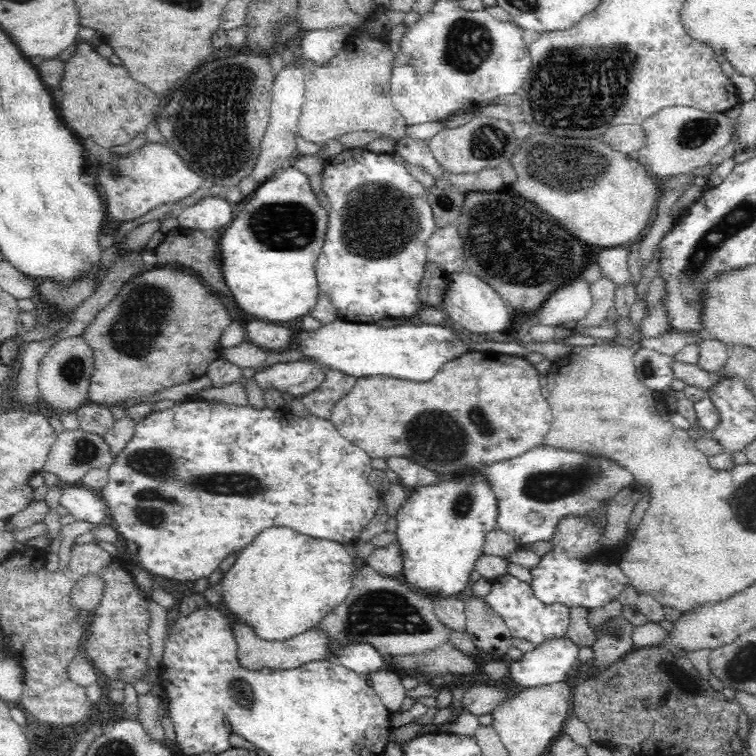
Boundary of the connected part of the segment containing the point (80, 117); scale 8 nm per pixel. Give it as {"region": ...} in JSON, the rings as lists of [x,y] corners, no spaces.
{"region":[[[77,39],[75,41],[75,50],[63,62],[63,77],[61,80],[62,98],[60,116],[64,118],[63,122],[68,124],[74,132],[80,134],[92,134],[92,138],[98,142],[100,146],[118,146],[122,142],[128,142],[138,132],[145,132],[146,126],[152,120],[154,114],[158,113],[158,102],[163,97],[157,95],[146,85],[138,80],[134,80],[127,68],[122,64],[114,64],[96,52],[96,47],[92,46],[92,42]]]}

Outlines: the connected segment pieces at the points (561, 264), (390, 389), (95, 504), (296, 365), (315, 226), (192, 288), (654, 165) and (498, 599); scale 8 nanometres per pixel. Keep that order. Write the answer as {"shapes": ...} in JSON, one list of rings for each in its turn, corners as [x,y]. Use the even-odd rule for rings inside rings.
{"shapes":[[[[509,189],[468,190],[455,224],[463,244],[465,266],[489,282],[509,303],[512,311],[538,308],[554,288],[574,278],[584,267],[586,256],[580,242],[566,230],[558,228],[556,222],[532,202],[520,195],[514,196]]],[[[467,351],[465,354],[460,355],[459,358],[451,359],[449,362],[442,364],[439,372],[429,382],[415,382],[382,376],[358,379],[353,386],[353,390],[350,390],[334,404],[330,419],[344,438],[349,439],[356,446],[362,447],[362,450],[365,450],[370,455],[370,458],[376,458],[376,456],[378,458],[386,458],[390,454],[405,454],[415,458],[435,474],[446,475],[447,472],[458,471],[459,468],[478,467],[479,464],[488,466],[491,462],[512,458],[512,456],[522,454],[524,450],[528,450],[532,446],[538,446],[539,443],[545,442],[550,426],[553,423],[553,413],[548,400],[542,396],[540,391],[542,390],[539,384],[540,377],[535,366],[518,354],[504,354],[493,351]]],[[[63,483],[60,487],[59,504],[67,508],[75,520],[92,524],[102,522],[109,516],[109,508],[98,492],[82,483]]],[[[286,362],[271,366],[265,373],[260,371],[258,374],[258,383],[264,388],[273,385],[281,392],[287,391],[290,395],[301,398],[304,394],[318,388],[328,378],[329,368],[324,368],[314,362]]],[[[294,165],[270,174],[258,183],[250,194],[250,200],[234,218],[232,206],[223,192],[219,196],[206,196],[199,202],[184,209],[179,209],[176,217],[180,227],[197,227],[202,230],[216,230],[225,227],[224,234],[218,239],[218,254],[226,277],[226,282],[233,290],[238,305],[254,317],[272,322],[288,322],[308,314],[316,304],[319,284],[315,271],[315,262],[321,253],[329,221],[329,210],[320,204],[312,190],[310,178]]],[[[151,267],[124,283],[114,298],[86,324],[83,334],[90,340],[94,352],[87,397],[92,404],[112,406],[133,397],[150,396],[172,385],[207,375],[209,365],[220,358],[220,337],[231,322],[232,317],[218,296],[208,293],[208,289],[196,279],[176,269]]],[[[674,105],[662,107],[656,114],[644,120],[643,128],[646,131],[647,141],[640,148],[640,152],[648,160],[648,169],[650,172],[661,182],[680,174],[688,174],[688,172],[699,166],[708,165],[714,154],[730,142],[730,136],[733,134],[732,122],[726,113],[713,113],[700,110],[697,106]]],[[[507,573],[492,580],[491,591],[485,597],[494,611],[504,619],[512,637],[527,638],[536,645],[544,642],[544,636],[548,638],[552,634],[564,634],[568,630],[570,607],[564,602],[545,602],[538,598],[532,582],[524,582],[513,574]]]]}

